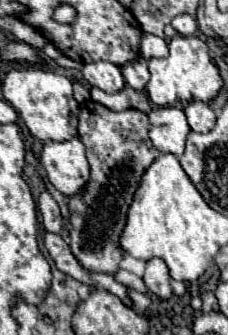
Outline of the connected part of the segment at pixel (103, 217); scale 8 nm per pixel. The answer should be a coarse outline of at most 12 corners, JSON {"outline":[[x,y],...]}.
{"outline":[[80,105],[90,179],[70,197],[70,249],[114,275],[120,233],[160,155],[148,115]]}

